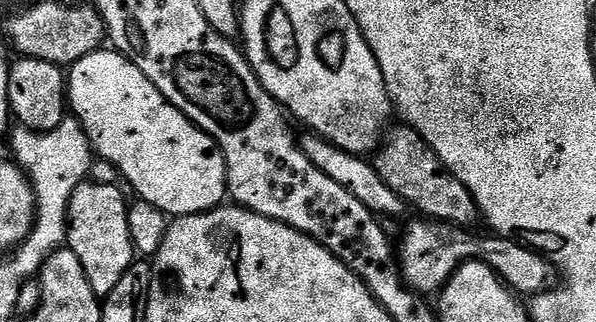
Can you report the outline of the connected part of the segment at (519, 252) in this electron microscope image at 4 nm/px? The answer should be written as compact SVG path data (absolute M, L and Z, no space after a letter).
M418 220L402 234L402 243L396 246L396 261L402 271L402 280L411 290L423 295L437 295L453 276L454 271L465 262L475 260L488 265L499 278L518 296L544 294L556 286L556 271L549 257L541 258L534 250L521 246L512 238L473 238L469 229L448 222Z

